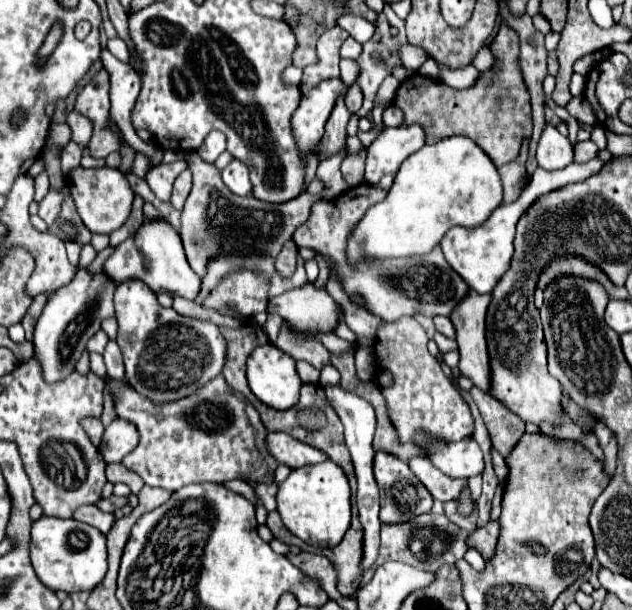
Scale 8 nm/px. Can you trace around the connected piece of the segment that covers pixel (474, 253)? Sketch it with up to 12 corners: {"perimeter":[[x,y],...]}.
{"perimeter":[[599,157],[537,169],[511,205],[441,239],[469,289],[491,293],[513,257],[515,225],[543,193],[601,171]]}

